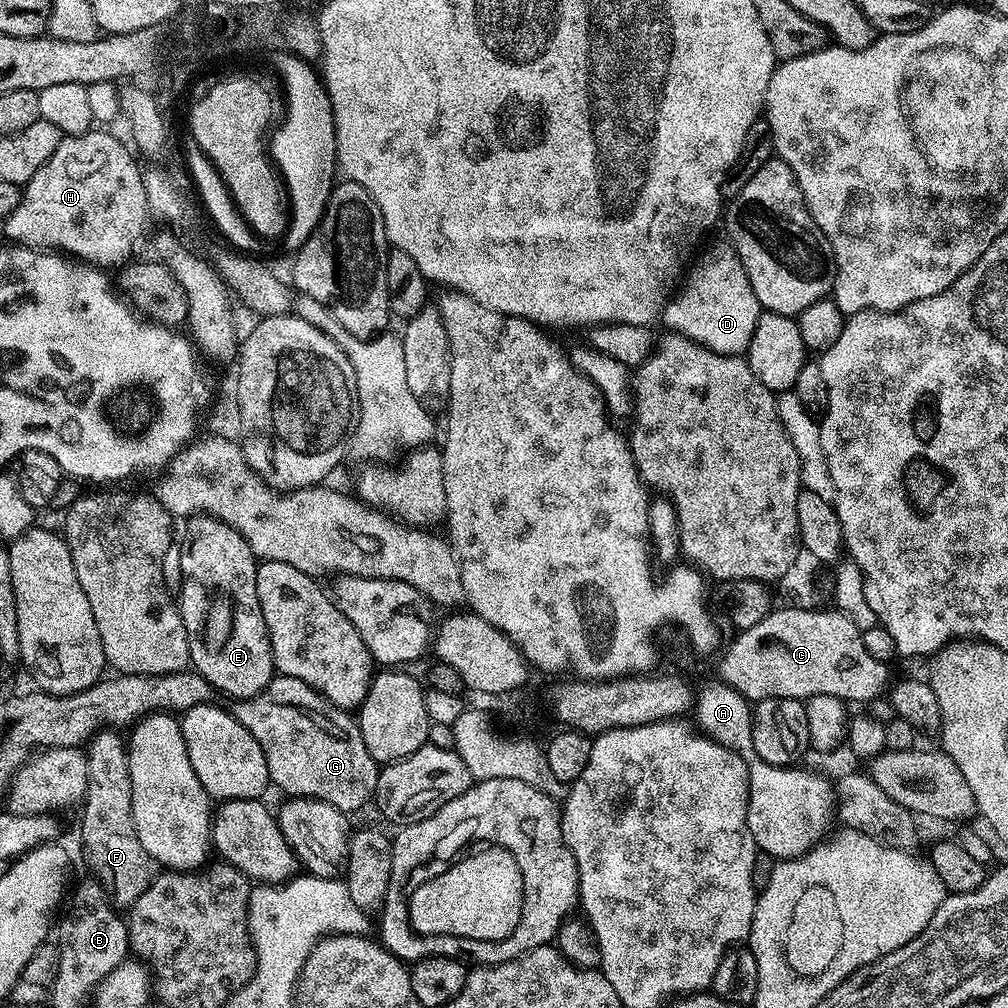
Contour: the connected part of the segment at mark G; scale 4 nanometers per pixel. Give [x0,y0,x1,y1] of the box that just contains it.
[230,675,380,814]

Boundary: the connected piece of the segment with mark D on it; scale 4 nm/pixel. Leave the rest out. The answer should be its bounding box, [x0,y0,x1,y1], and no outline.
[662,242,762,356]

